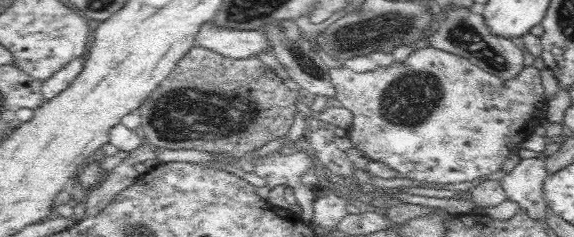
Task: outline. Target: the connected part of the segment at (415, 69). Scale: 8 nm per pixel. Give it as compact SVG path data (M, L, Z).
M422 47L415 49L405 60L398 62L393 61L387 66L379 66L373 71L356 72L346 66L339 66L339 68L330 68L329 74L332 83L335 87L336 97L334 103L348 109L353 116L353 122L347 129L349 140L356 148L363 152L363 156L376 160L377 162L384 162L393 170L397 170L400 174L411 180L417 180L421 183L431 184L457 184L459 182L473 182L479 180L484 176L491 176L493 172L501 170L504 162L509 159L509 156L517 152L519 144L526 140L529 136L530 129L539 124L539 119L544 116L547 108L546 96L543 93L544 88L541 81L541 73L534 65L524 65L521 72L514 78L499 78L493 76L488 72L473 64L467 58L462 56L445 52L444 50L437 50L437 48Z

